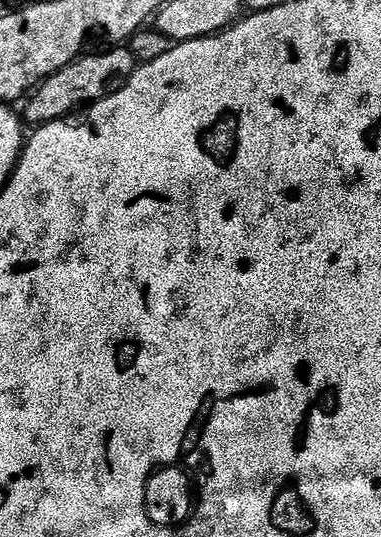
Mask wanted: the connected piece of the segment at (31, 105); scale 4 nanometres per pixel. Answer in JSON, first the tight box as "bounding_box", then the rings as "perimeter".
{"bounding_box":[21,47,137,126],"perimeter":[[[130,47],[99,50],[91,55],[95,56],[84,55],[75,63],[67,64],[61,71],[53,73],[26,97],[21,116],[28,125],[38,126],[48,124],[50,120],[64,119],[78,109],[75,108],[78,104],[83,104],[82,106],[96,104],[99,100],[104,100],[105,97],[121,90],[121,86],[125,86],[127,79],[135,73],[137,59],[131,53]]]}

